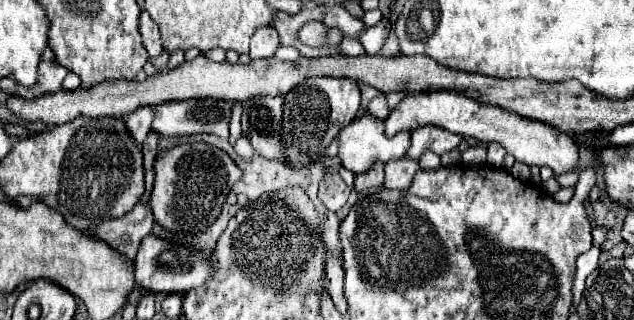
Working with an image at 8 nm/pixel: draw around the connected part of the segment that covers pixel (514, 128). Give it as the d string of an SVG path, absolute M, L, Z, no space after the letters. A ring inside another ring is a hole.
M428 90L428 92L418 92L418 94L406 94L386 118L386 134L394 136L402 130L416 130L428 124L446 128L454 134L472 136L484 144L498 142L518 162L524 162L530 166L548 166L554 170L554 174L576 170L578 146L574 144L570 134L558 132L556 128L544 122L530 120L514 112L506 112L504 108L498 108L498 106L474 102L472 98L464 94L448 92L448 90L432 90L432 92Z

